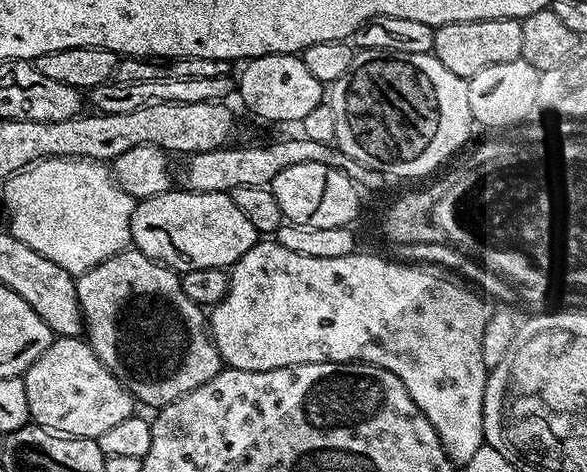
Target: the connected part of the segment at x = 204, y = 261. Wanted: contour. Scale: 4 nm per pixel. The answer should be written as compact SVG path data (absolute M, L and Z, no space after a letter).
M172 189L157 197L138 200L132 213L131 242L134 250L165 264L176 273L210 267L230 269L260 239L261 232L253 229L245 213L233 205L226 191L197 193Z

